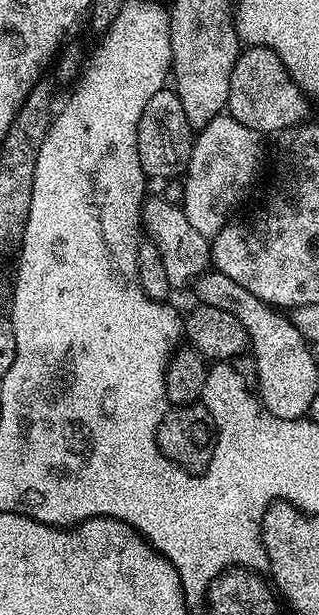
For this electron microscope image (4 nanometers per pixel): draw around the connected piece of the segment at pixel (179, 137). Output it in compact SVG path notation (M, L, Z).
M173 88L158 90L156 96L152 96L148 104L144 104L144 112L140 112L140 124L136 132L140 168L146 173L147 179L169 180L185 175L195 137L195 131L188 124L188 116L184 116L178 93Z

